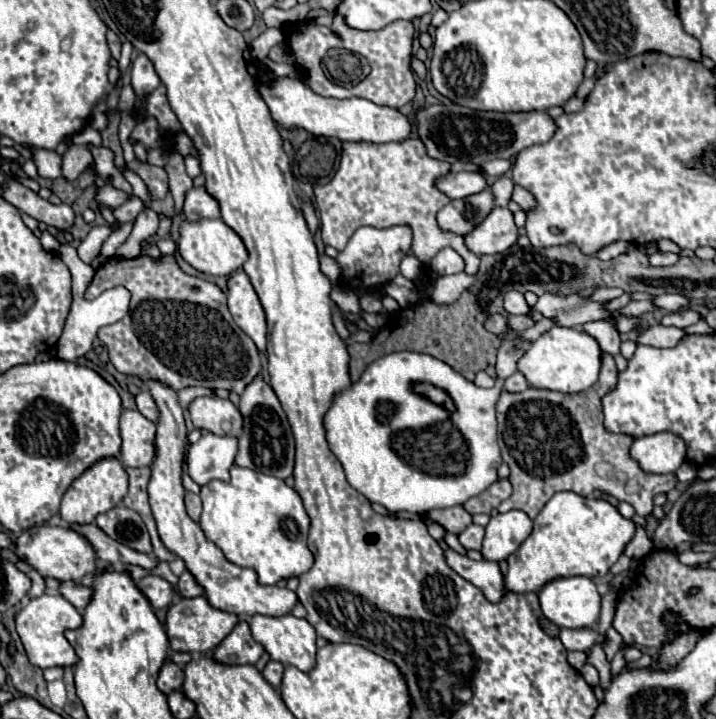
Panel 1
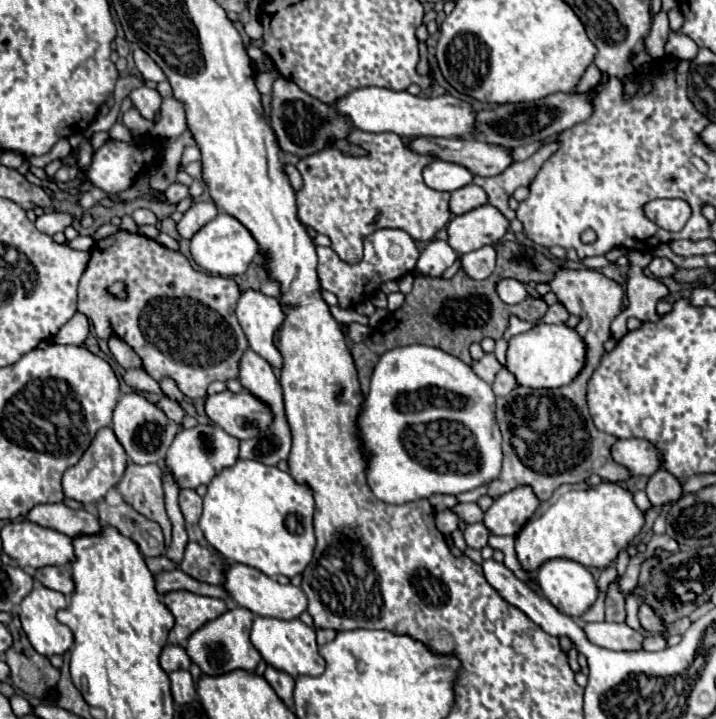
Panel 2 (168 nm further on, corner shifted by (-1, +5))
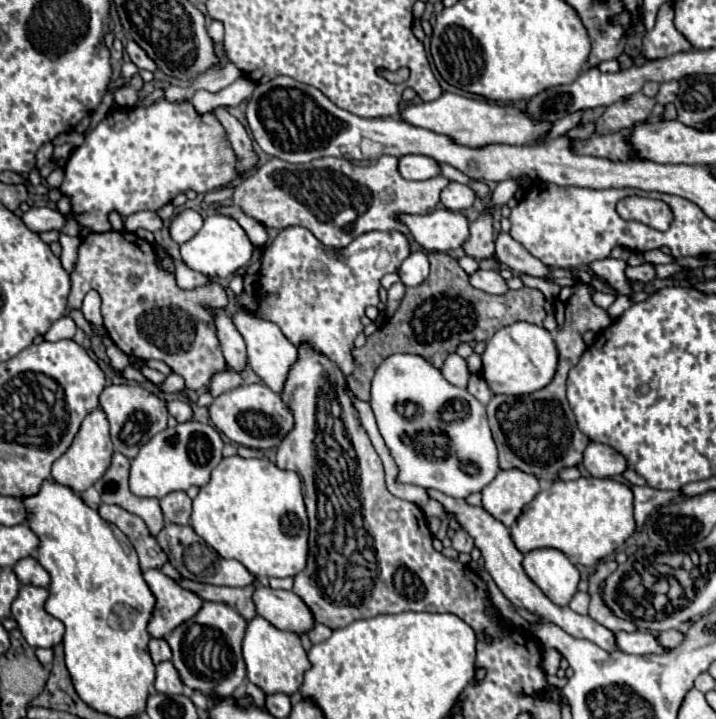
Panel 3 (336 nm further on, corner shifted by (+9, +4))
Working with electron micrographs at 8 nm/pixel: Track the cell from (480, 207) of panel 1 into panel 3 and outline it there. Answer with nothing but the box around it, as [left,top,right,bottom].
[440,182,476,212]

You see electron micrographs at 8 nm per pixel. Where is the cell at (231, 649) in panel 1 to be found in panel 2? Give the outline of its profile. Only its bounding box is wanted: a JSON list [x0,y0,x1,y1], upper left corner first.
[188,607,260,675]

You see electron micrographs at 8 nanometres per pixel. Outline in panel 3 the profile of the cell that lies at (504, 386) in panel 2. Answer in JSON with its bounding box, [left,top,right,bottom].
[466,376,492,404]

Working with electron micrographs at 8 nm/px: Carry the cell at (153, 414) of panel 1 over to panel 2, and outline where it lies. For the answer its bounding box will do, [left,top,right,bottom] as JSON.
[156,397,186,423]

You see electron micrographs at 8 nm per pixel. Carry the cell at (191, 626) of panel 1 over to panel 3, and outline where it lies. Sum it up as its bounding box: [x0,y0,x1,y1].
[144,570,202,638]

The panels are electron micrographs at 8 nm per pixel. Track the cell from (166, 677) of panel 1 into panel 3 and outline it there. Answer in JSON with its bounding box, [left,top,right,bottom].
[148,638,172,664]

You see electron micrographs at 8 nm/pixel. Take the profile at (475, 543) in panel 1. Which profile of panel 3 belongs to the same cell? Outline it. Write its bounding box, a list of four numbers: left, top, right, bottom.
[452,530,474,554]

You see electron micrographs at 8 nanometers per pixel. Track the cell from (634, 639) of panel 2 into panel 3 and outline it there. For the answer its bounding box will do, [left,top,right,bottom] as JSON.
[616,630,668,654]

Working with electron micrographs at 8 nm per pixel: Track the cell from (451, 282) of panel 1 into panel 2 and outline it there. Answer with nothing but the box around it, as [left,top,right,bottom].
[460,247,496,281]

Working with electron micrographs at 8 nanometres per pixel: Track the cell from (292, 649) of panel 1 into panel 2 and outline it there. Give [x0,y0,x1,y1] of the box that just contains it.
[250,617,324,677]

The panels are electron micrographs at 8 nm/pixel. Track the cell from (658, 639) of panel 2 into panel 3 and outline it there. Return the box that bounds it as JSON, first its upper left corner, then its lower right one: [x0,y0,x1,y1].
[658,630,684,648]

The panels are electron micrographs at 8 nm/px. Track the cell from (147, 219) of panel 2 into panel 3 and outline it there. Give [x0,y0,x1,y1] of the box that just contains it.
[124,212,162,232]

